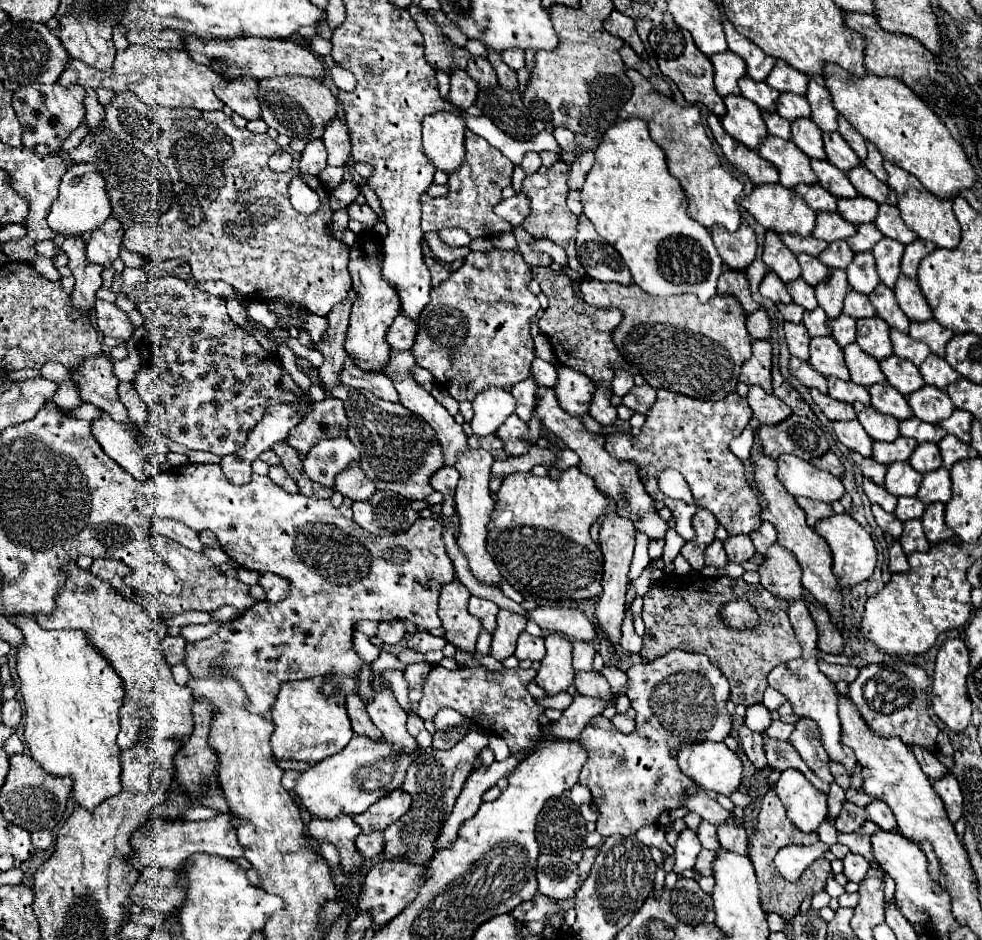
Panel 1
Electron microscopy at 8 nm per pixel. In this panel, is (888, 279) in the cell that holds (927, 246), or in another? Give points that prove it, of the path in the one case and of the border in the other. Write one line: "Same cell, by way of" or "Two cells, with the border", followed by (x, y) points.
Two cells, with the border (901, 274), (901, 259), (903, 258), (903, 253), (905, 252), (906, 246)

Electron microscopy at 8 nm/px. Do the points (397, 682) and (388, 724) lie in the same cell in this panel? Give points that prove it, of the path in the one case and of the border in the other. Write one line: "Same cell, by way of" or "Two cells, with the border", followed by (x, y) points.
Two cells, with the border (373, 678), (379, 678), (384, 682), (392, 691), (392, 696), (396, 699), (396, 702), (399, 703), (402, 710), (408, 713), (408, 715)

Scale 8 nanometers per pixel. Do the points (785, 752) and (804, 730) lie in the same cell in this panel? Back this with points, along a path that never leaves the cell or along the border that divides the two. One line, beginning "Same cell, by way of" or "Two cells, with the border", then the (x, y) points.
Two cells, with the border (789, 740), (797, 750), (797, 753), (799, 753), (800, 758), (807, 764), (807, 767), (814, 771), (819, 779), (831, 784)

